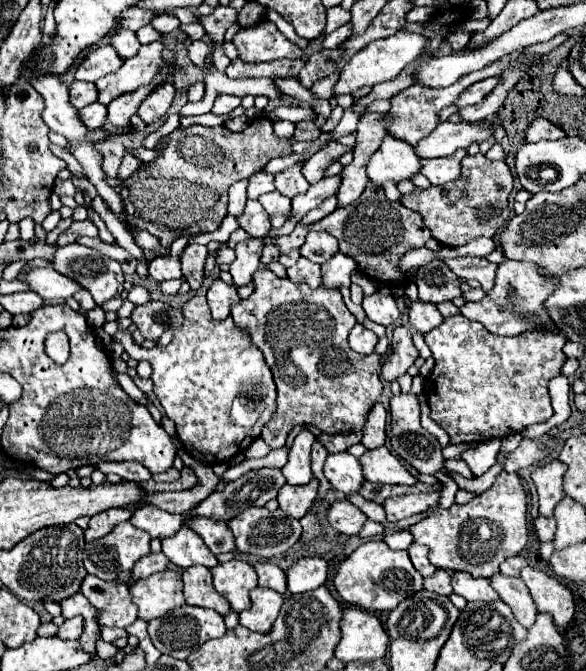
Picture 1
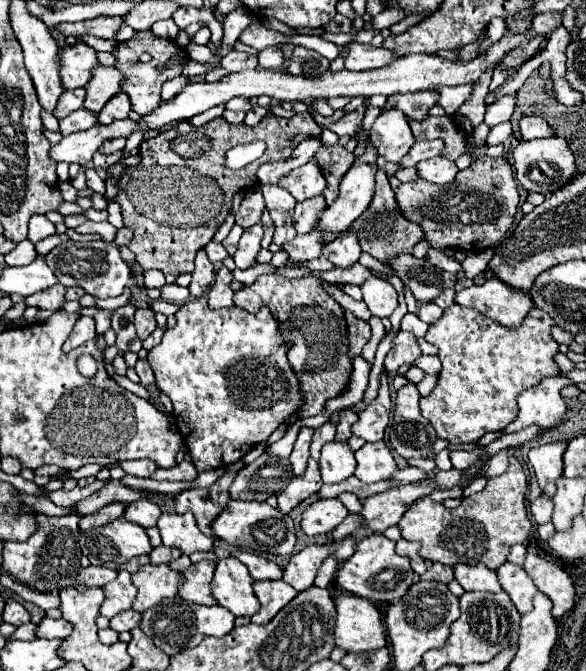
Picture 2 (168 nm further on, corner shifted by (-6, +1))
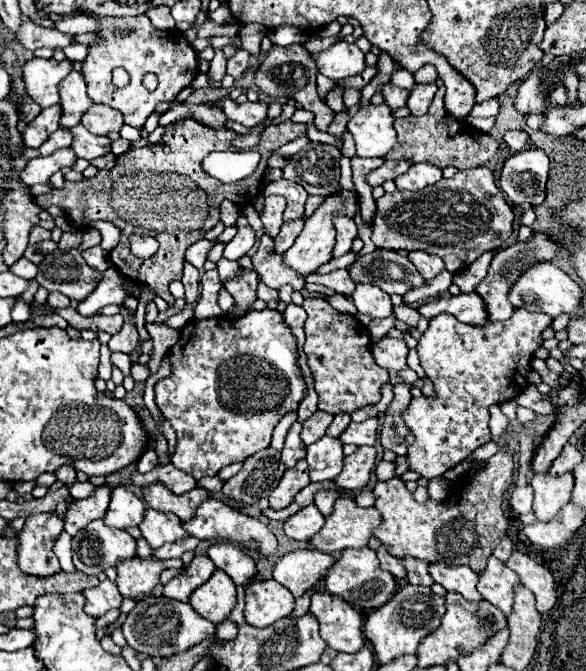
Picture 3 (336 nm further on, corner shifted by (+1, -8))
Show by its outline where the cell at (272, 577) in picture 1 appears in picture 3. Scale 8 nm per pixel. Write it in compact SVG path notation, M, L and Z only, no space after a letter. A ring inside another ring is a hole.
M222 542L222 544L212 544L206 554L210 556L210 560L216 564L216 568L224 570L232 582L236 586L244 586L248 584L252 578L256 578L256 564L254 560L242 552L238 546L230 544L230 542Z

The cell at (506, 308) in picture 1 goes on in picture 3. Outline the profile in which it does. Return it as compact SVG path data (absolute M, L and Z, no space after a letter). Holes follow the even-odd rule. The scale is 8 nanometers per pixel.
M476 292L460 294L460 296L452 296L452 298L432 298L430 302L418 306L418 312L424 318L434 318L434 316L446 312L446 314L456 316L460 322L474 324L474 326L488 322L486 306Z

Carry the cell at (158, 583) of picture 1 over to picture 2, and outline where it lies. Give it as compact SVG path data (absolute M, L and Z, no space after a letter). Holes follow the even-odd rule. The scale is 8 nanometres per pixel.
M143 565L135 575L133 583L139 589L137 599L133 603L133 609L143 613L155 605L159 605L163 599L173 599L179 593L179 587L183 583L183 575L169 565Z

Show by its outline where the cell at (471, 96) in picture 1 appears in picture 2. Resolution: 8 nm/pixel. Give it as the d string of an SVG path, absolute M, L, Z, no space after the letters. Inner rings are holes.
M459 85L459 87L437 87L437 91L441 93L439 97L439 105L447 111L447 115L453 115L473 93L473 85Z

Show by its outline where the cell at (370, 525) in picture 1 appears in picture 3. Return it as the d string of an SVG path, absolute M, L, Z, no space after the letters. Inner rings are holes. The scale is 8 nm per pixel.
M294 550L278 560L274 580L300 598L320 580L322 574L326 574L332 564L334 558L320 550Z

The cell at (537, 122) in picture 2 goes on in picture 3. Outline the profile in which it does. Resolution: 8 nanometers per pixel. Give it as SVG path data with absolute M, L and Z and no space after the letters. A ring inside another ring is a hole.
M508 130L502 140L508 144L508 148L522 150L524 144L526 144L526 140L528 140L528 134L524 130Z

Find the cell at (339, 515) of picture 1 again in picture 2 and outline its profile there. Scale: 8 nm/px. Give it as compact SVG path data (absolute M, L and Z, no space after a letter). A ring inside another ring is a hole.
M319 499L303 513L301 529L307 535L331 533L337 525L343 523L347 515L349 511L347 507L343 507L343 503L339 503L339 499Z

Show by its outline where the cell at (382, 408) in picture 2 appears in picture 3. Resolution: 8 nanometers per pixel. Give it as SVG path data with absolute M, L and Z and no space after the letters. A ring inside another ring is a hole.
M368 418L366 422L360 422L360 424L350 422L348 428L340 434L340 440L344 444L374 446L374 442L376 442L376 428L378 428L378 418Z

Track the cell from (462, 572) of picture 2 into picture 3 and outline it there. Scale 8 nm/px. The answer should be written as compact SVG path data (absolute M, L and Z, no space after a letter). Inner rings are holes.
M428 564L428 572L434 582L442 584L448 592L458 592L468 600L482 600L480 592L476 590L476 572L468 566L454 566L454 564Z

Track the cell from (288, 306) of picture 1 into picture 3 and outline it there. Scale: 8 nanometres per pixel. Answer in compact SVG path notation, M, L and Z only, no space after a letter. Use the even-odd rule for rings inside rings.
M242 268L238 276L230 278L224 282L224 288L232 294L232 298L236 300L234 306L234 314L244 316L246 308L256 300L256 288L258 288L258 276L254 270L246 270Z

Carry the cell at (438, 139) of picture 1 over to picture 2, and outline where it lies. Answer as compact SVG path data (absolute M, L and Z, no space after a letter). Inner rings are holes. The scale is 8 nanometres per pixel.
M433 139L433 141L417 141L413 145L413 149L405 155L405 159L401 159L401 167L415 167L419 161L425 161L425 159L433 159L433 157L439 157L443 151L443 141L439 139Z

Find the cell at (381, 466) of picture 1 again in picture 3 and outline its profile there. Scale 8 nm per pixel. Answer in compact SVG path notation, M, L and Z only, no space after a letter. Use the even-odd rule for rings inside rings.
M360 446L354 454L344 458L342 472L334 478L334 484L342 490L360 490L368 484L376 466L376 450L372 446Z

